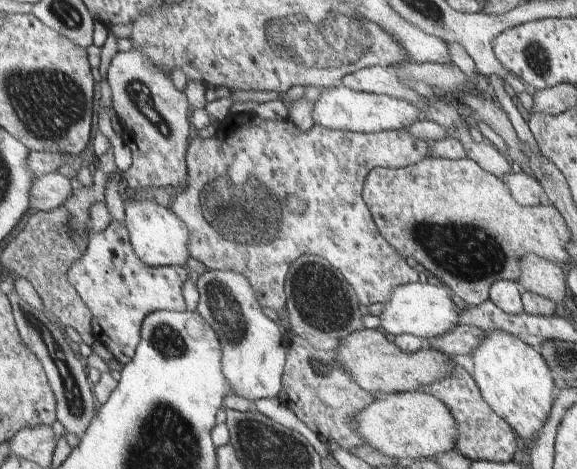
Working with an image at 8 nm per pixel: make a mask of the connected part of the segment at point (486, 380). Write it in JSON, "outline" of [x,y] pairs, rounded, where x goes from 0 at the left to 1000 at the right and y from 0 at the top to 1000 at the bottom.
{"outline":[[[844,706],[841,723],[818,753],[818,800],[854,874],[893,917],[905,940],[925,940],[953,889],[958,808],[941,783],[941,761],[929,742],[906,731],[877,706]]]}

